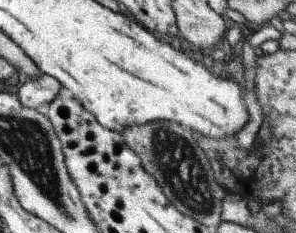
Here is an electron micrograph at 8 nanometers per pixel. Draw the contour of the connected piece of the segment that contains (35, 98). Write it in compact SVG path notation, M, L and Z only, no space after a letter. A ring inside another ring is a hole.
M41 74L34 79L19 80L18 99L22 105L32 108L44 109L46 103L50 103L60 91L63 85L53 77Z

